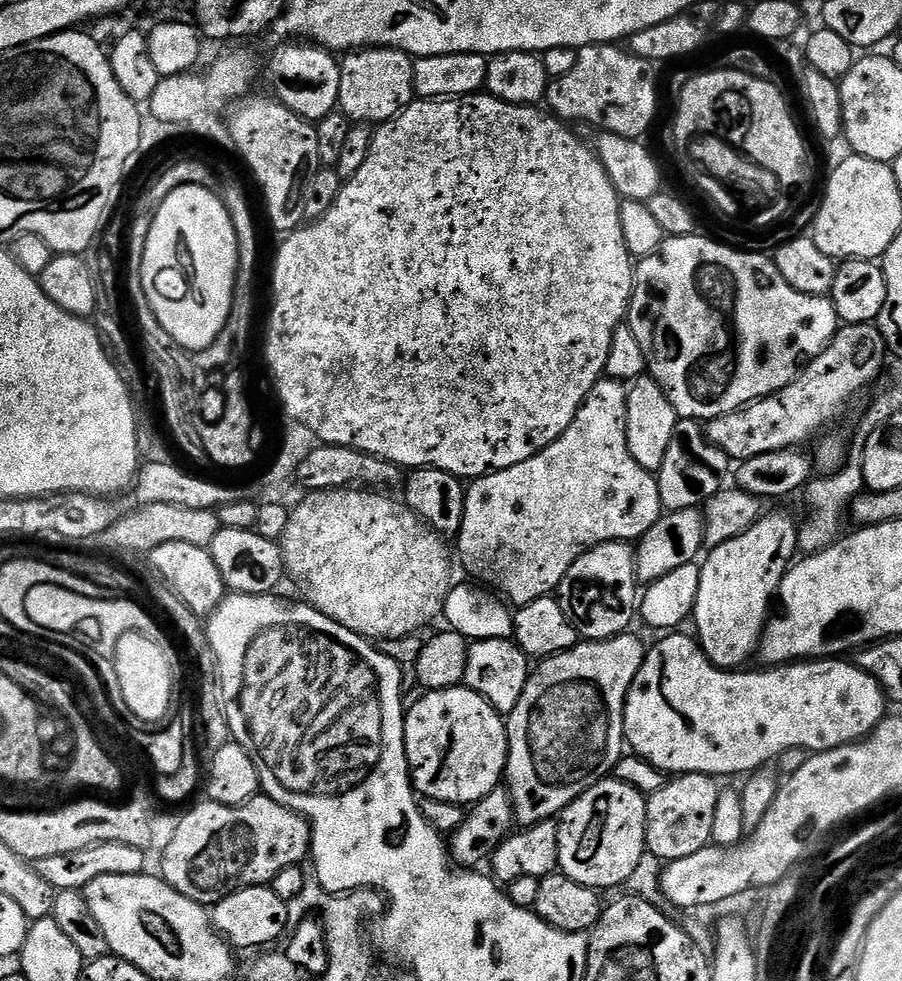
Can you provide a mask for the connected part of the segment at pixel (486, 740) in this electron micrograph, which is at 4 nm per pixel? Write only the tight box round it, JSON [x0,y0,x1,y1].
[404,686,508,806]

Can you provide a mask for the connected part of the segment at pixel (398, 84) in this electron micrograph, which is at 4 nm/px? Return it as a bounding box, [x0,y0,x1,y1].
[338,48,414,126]

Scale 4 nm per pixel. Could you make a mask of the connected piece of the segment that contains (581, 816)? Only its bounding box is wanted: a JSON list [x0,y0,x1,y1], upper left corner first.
[556,778,646,890]

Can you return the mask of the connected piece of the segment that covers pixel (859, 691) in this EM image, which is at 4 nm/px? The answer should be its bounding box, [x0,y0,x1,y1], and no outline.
[622,634,886,776]

